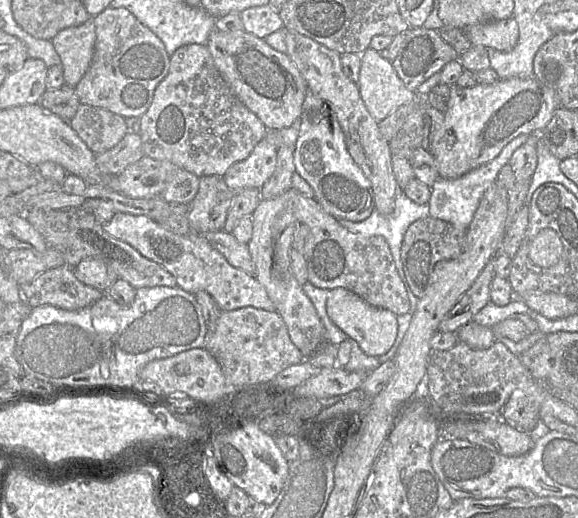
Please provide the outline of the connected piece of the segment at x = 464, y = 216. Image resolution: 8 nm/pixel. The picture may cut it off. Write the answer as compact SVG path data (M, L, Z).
M528 134L517 136L511 140L494 159L459 178L445 179L439 177L431 186L429 216L448 222L457 229L467 231L485 191L495 183L500 170L509 162L513 153L523 145L528 138Z

